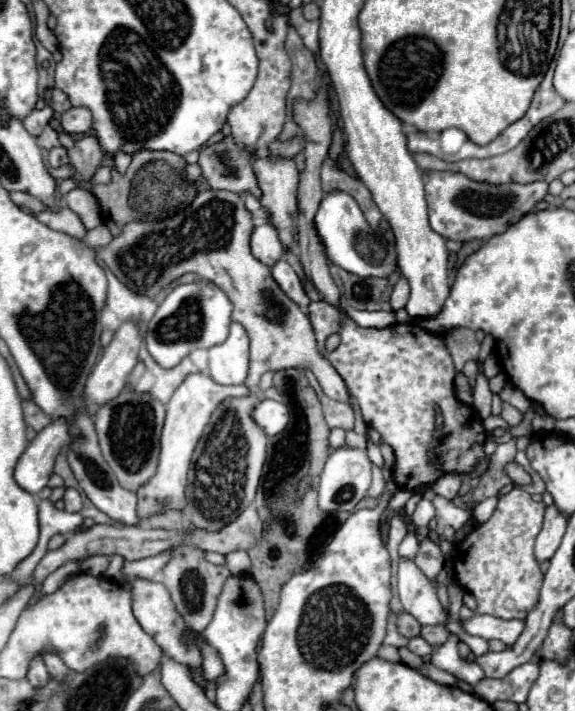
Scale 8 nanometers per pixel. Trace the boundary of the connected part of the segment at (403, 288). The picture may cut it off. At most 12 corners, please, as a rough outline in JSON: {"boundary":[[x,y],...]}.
{"boundary":[[404,277],[398,279],[392,291],[390,305],[394,311],[408,301],[410,287]]}

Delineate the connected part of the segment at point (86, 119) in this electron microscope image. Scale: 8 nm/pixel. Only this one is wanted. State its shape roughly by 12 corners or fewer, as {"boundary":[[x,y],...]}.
{"boundary":[[72,107],[60,123],[66,133],[92,129],[92,113],[86,107]]}

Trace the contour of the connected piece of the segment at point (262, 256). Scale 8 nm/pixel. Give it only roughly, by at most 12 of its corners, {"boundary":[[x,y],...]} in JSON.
{"boundary":[[270,223],[252,229],[252,255],[268,267],[284,253]]}

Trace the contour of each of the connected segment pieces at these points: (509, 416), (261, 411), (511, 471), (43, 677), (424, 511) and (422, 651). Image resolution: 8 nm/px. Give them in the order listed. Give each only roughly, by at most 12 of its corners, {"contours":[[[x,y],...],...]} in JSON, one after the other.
{"contours":[[[502,403],[502,419],[508,425],[518,425],[522,413]],[[264,399],[252,409],[252,419],[266,435],[288,425],[284,403]],[[508,463],[504,471],[514,485],[530,483],[530,475],[518,463]],[[40,657],[32,661],[28,681],[44,687],[50,679]],[[420,499],[412,521],[416,527],[426,527],[434,517],[434,505]],[[414,637],[408,643],[408,649],[420,657],[434,651],[428,641]]]}

